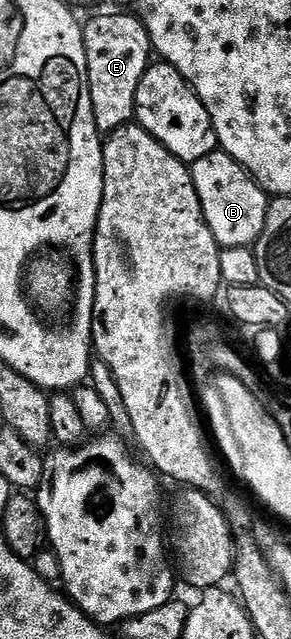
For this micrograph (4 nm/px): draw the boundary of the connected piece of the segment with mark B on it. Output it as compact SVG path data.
M216 149L201 161L190 164L193 185L201 201L201 209L213 237L220 248L248 247L258 241L269 206L269 196L251 175L222 149Z

